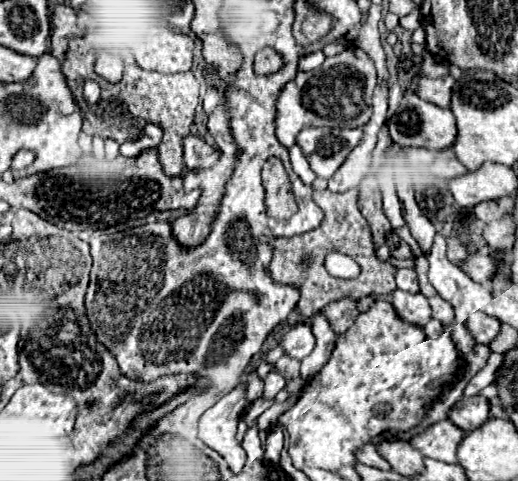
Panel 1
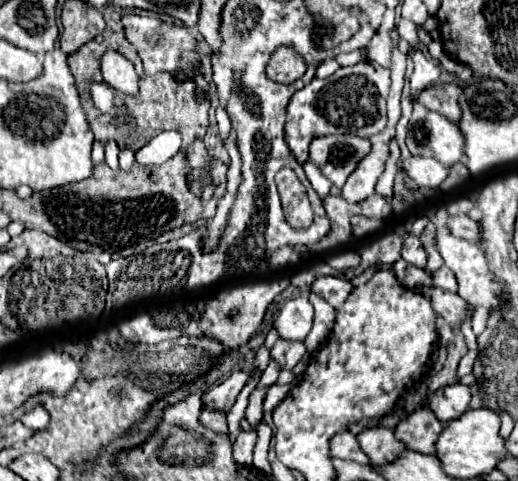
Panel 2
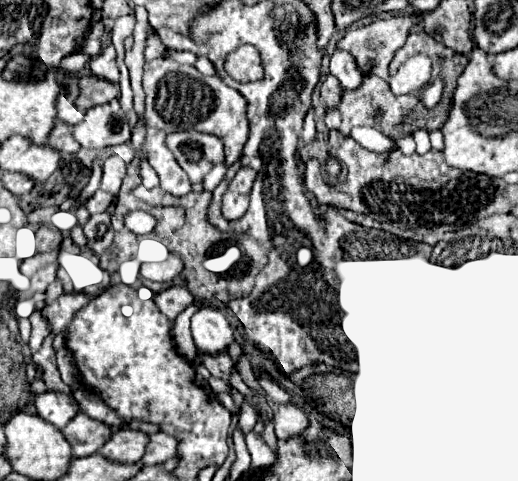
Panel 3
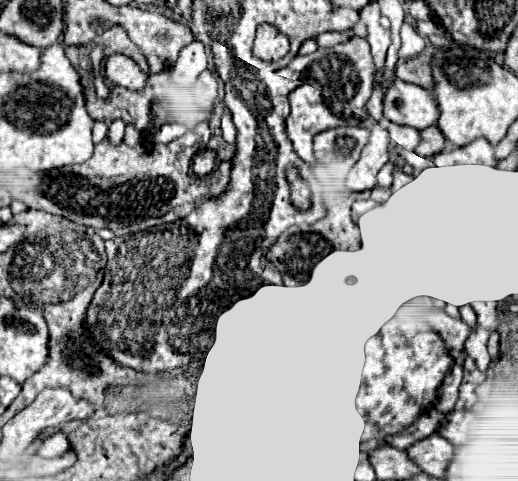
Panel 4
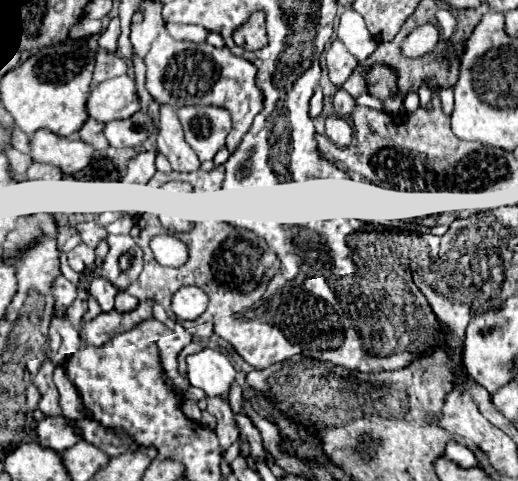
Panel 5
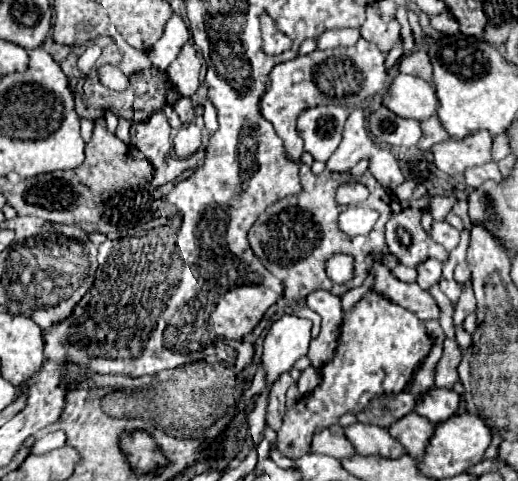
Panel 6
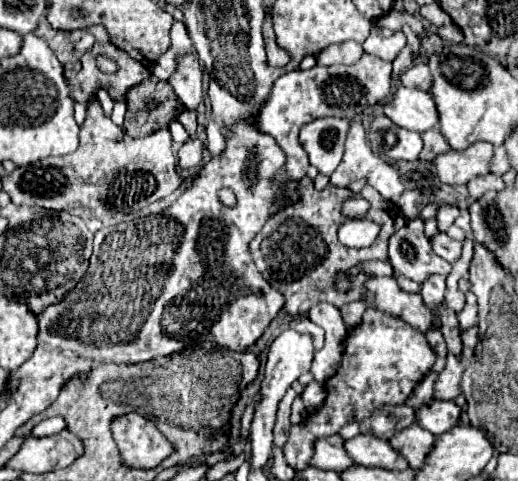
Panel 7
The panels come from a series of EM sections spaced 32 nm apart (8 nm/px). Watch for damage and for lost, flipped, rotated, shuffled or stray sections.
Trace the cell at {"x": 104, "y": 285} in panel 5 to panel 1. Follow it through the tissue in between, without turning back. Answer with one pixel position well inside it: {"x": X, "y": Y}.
{"x": 406, "y": 279}

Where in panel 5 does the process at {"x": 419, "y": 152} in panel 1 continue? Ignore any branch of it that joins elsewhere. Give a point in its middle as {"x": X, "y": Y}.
{"x": 123, "y": 134}

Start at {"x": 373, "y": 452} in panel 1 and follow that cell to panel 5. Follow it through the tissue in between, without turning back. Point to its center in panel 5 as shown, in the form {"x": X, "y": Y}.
{"x": 158, "y": 473}

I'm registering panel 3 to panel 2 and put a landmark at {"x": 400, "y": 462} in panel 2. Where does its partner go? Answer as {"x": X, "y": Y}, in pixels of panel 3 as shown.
{"x": 103, "y": 465}

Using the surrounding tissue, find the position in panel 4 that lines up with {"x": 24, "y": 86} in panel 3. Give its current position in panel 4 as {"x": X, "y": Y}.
{"x": 473, "y": 91}

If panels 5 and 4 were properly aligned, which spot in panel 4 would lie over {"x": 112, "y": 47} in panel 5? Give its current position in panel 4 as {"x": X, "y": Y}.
{"x": 409, "y": 50}

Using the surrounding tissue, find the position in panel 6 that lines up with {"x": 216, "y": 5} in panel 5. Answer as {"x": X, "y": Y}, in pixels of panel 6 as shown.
{"x": 311, "y": 10}

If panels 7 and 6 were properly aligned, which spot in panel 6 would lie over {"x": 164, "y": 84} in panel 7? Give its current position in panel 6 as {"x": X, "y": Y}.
{"x": 160, "y": 71}

